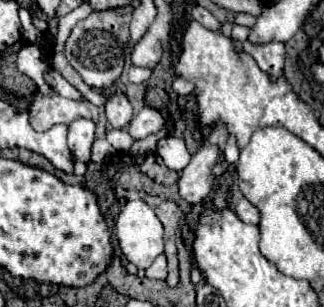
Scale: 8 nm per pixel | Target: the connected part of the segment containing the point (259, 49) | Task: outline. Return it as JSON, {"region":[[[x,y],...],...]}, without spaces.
{"region":[[[245,41],[243,43],[243,49],[247,53],[253,55],[253,59],[257,61],[257,65],[269,73],[273,79],[279,77],[281,69],[283,69],[283,61],[285,61],[285,45],[279,43],[279,41],[269,41],[269,43],[251,43],[251,41]]]}

